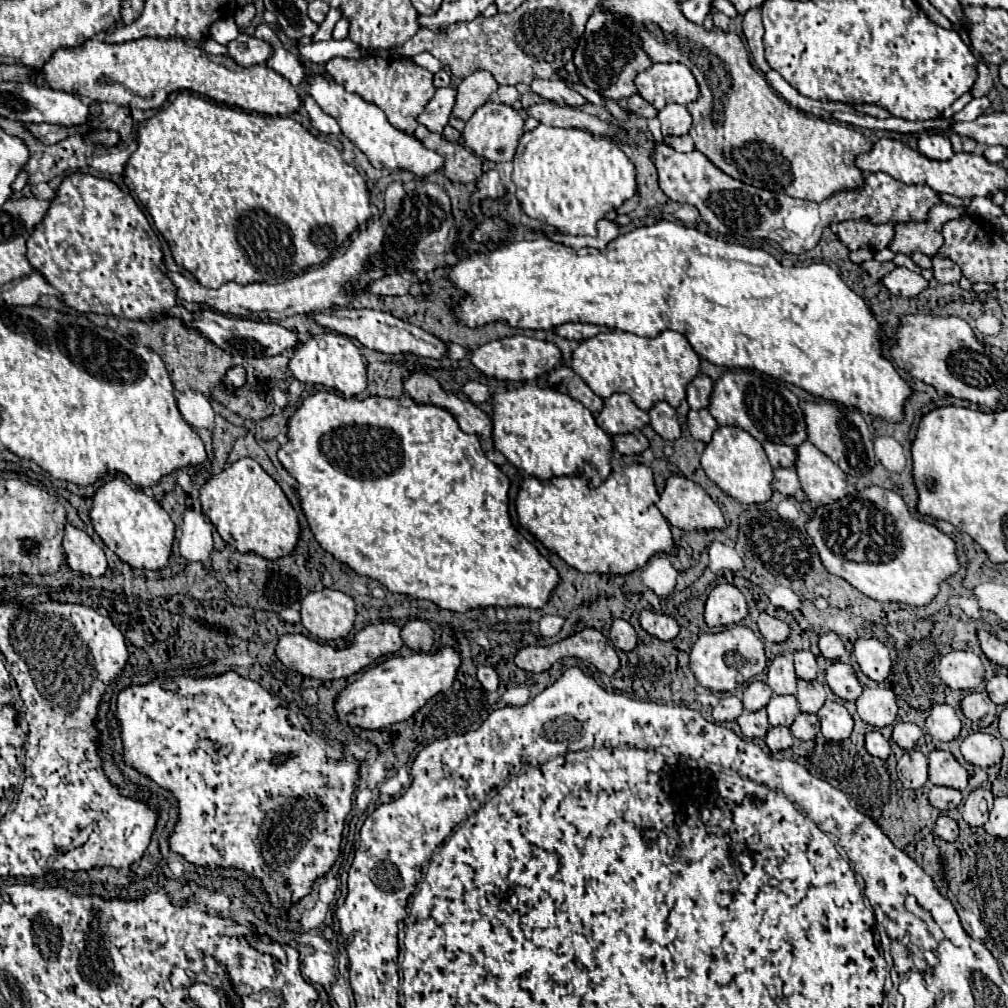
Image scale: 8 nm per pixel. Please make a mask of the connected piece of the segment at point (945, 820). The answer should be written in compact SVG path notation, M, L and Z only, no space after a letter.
M940 815L938 821L936 821L936 829L934 829L934 833L936 833L940 839L952 843L952 841L958 839L958 825L956 825L956 821L950 819L948 815Z

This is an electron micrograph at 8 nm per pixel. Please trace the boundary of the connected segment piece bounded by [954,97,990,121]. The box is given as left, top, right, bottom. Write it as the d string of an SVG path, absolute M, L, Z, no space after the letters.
M978 97L978 99L972 99L962 111L954 113L954 119L958 121L974 121L978 115L986 113L986 109L990 107L990 101L988 97Z

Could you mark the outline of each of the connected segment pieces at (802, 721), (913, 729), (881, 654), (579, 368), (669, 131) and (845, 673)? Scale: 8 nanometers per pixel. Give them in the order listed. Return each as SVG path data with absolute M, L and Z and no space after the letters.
M800 713L798 719L790 725L790 731L796 739L802 739L802 741L810 741L814 739L820 731L818 731L818 717L816 715L806 715L806 713Z
M896 723L894 725L894 733L892 733L892 741L896 745L900 745L902 749L914 749L922 739L922 729L918 725L912 723Z
M858 639L854 645L854 655L858 659L860 671L868 679L876 683L886 681L886 677L890 675L892 661L884 643L880 643L878 639Z
M666 329L654 339L610 331L582 341L572 353L572 369L602 399L608 399L614 393L628 393L644 411L656 401L666 401L676 409L682 399L686 399L686 387L700 371L700 357L678 331Z
M670 103L666 105L660 113L658 119L662 123L662 135L670 135L670 137L680 137L686 135L692 127L692 115L688 113L688 109L684 105L676 105Z
M836 661L826 669L826 683L832 693L844 701L856 701L862 693L862 685L856 677L856 671L852 669L852 665L842 661Z

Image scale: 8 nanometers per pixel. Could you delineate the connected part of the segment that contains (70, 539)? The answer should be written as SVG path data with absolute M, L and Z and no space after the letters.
M70 523L66 525L66 535L64 535L64 553L68 567L72 571L78 571L82 575L90 577L102 577L106 573L106 555L102 547L98 547L86 531L80 531L72 527Z

